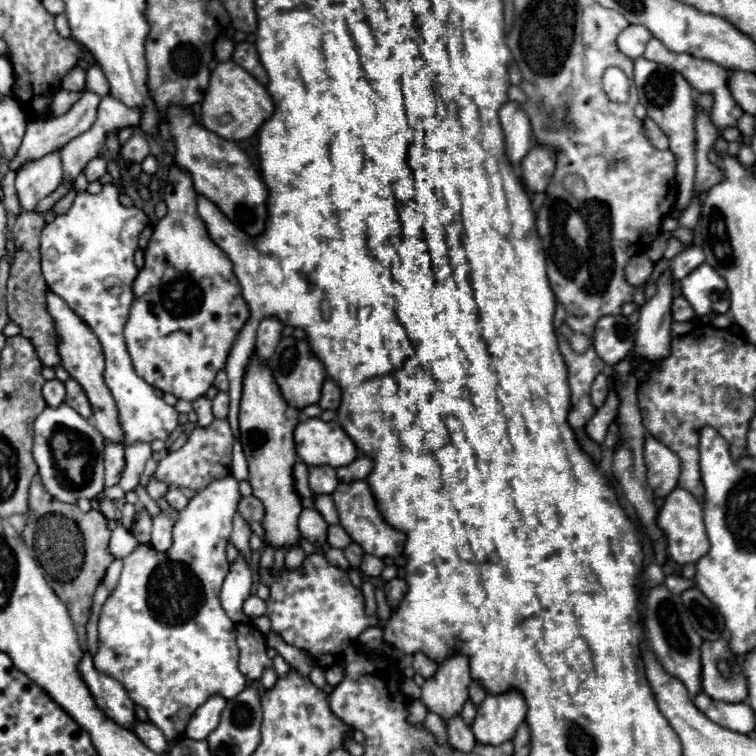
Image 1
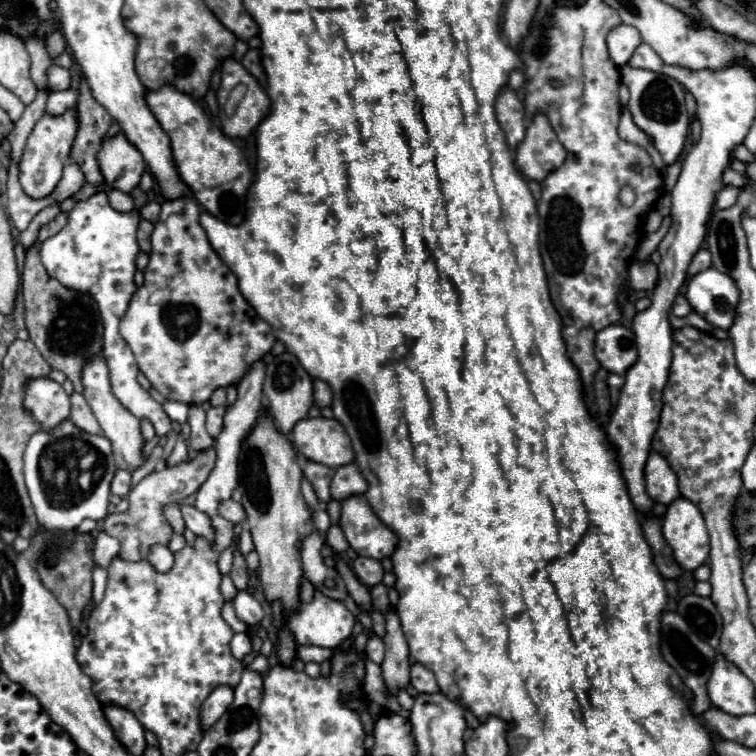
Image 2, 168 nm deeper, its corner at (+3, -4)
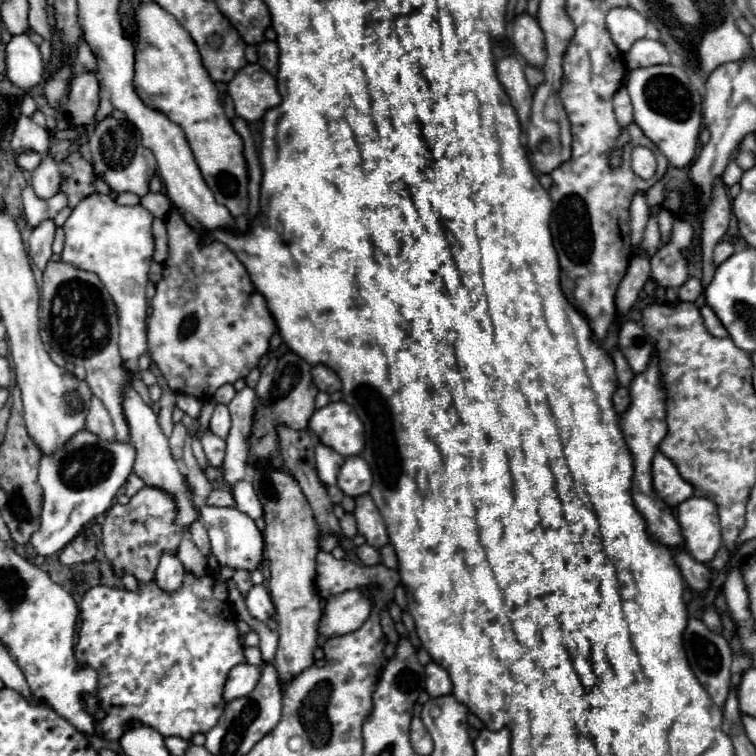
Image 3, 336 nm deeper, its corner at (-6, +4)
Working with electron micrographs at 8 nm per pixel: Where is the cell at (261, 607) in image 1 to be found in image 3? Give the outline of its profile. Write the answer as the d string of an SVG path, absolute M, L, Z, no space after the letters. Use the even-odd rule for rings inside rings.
M254 586L246 596L246 606L248 606L248 612L262 622L274 616L274 604L266 586Z

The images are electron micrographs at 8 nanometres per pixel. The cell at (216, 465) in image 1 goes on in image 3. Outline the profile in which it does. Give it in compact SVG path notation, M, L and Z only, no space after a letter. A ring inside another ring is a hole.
M144 486L136 496L130 498L126 506L114 504L106 512L106 520L102 524L102 546L114 574L132 574L142 584L152 582L162 552L168 550L176 554L184 536L184 530L174 524L174 516L174 498L160 488Z

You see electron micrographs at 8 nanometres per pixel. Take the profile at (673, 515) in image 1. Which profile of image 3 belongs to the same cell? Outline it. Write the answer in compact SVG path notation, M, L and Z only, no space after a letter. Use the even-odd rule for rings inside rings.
M692 496L676 508L676 518L682 528L686 552L702 564L710 562L722 546L716 504L712 500Z

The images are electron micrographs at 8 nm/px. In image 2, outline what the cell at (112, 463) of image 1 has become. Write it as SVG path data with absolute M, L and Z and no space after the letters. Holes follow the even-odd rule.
M117 468L113 482L111 482L111 492L125 498L129 494L129 490L131 490L131 472Z

